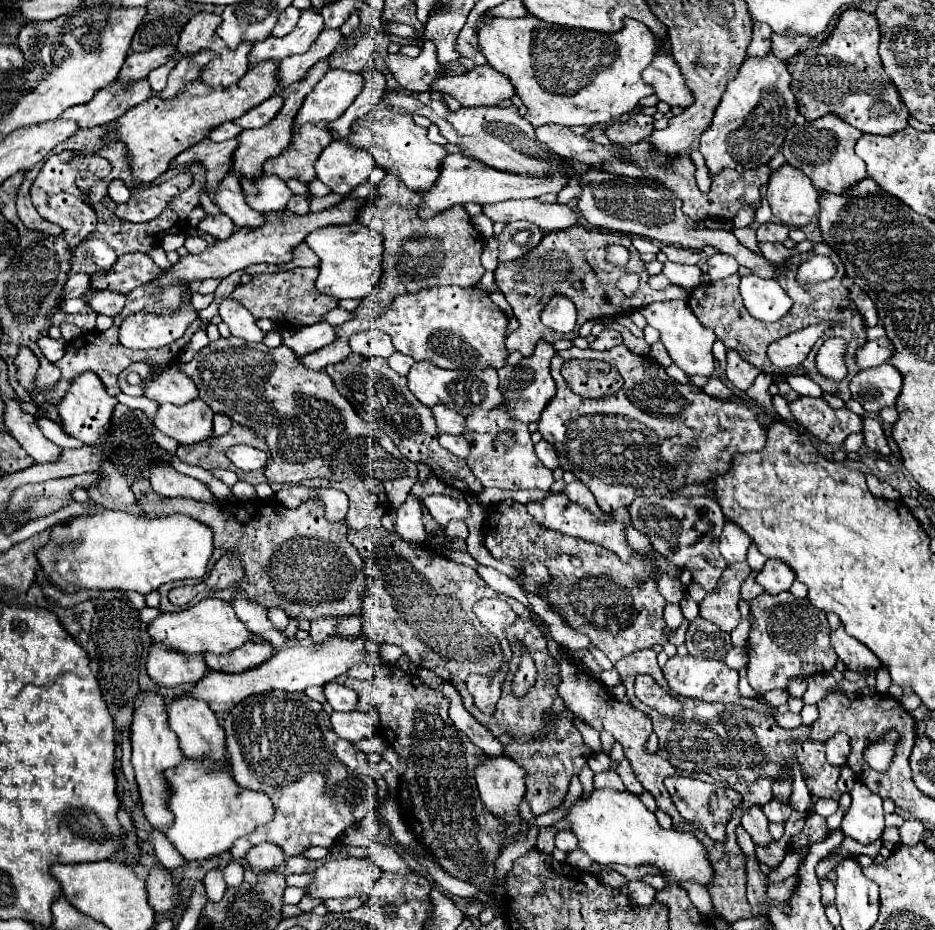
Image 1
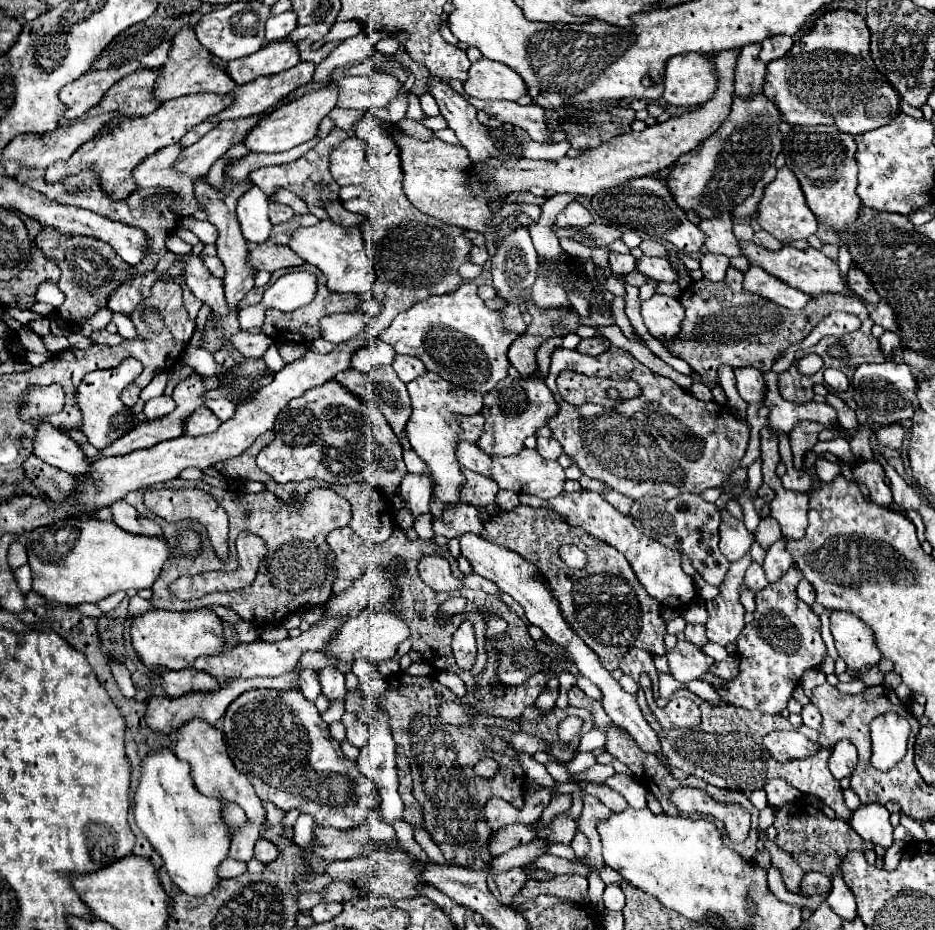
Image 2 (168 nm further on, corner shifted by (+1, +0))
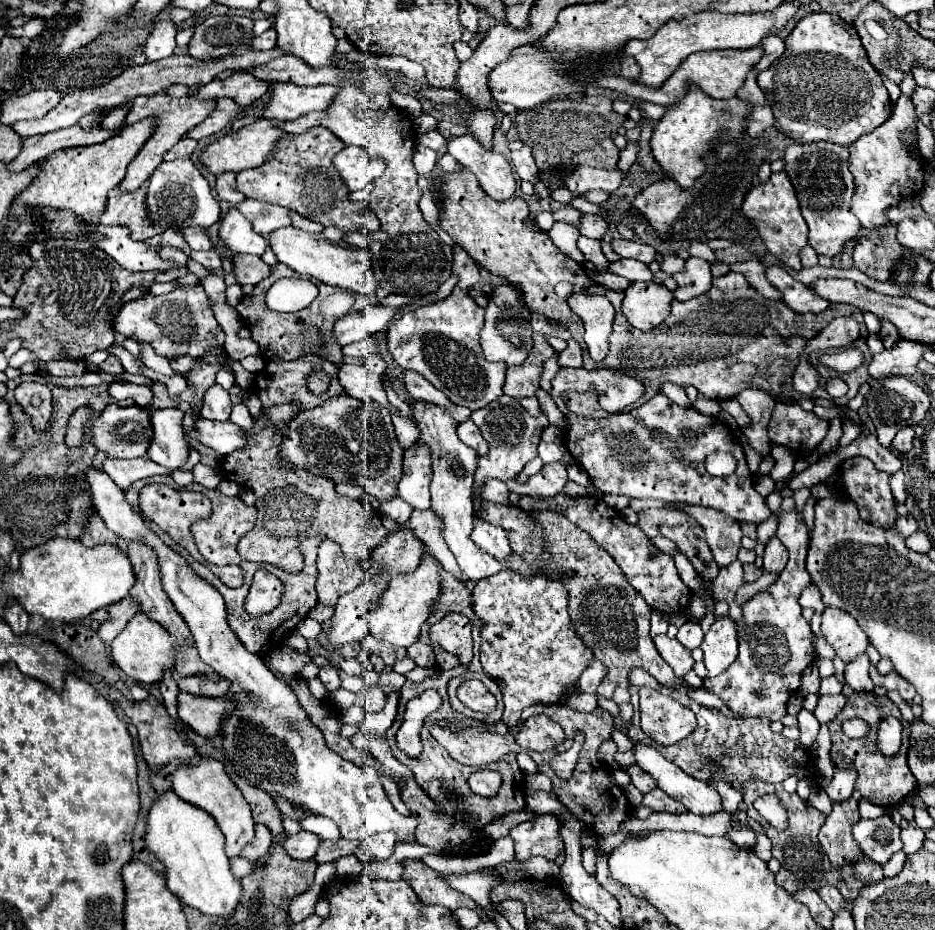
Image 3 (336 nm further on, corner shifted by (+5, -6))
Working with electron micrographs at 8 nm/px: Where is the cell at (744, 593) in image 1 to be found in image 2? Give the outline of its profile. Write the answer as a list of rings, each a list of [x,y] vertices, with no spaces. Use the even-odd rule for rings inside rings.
[[[751,563],[749,565],[749,569],[747,569],[747,573],[745,573],[745,583],[753,589],[753,591],[759,591],[759,589],[763,589],[769,581],[765,579],[765,573],[763,573],[763,567],[759,565],[759,563]]]

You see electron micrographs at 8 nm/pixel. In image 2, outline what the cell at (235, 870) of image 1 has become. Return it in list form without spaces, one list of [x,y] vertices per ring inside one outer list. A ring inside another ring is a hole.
[[[193,719],[189,723],[185,723],[177,733],[177,743],[175,743],[175,749],[173,753],[189,763],[191,767],[191,779],[193,779],[193,785],[197,787],[199,793],[207,795],[207,797],[215,797],[223,803],[235,803],[239,805],[245,815],[247,815],[247,823],[241,825],[241,827],[235,827],[235,831],[231,833],[231,851],[229,851],[229,857],[233,859],[239,859],[239,861],[249,861],[253,857],[253,845],[255,845],[255,839],[259,837],[259,829],[261,829],[261,823],[265,819],[265,809],[261,805],[261,799],[257,799],[249,779],[245,779],[245,775],[241,775],[229,755],[227,755],[227,749],[225,749],[225,741],[223,741],[223,733],[217,731],[215,727],[207,725],[205,721],[199,721],[199,719]]]

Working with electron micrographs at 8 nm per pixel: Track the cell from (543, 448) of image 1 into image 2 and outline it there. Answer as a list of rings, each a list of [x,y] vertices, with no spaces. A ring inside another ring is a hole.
[[[537,437],[537,451],[541,453],[543,459],[557,459],[563,453],[563,447],[557,443],[557,439],[545,439]]]

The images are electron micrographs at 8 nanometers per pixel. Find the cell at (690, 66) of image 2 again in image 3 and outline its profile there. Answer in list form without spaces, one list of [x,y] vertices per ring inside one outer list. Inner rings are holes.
[[[753,47],[753,49],[733,49],[733,51],[699,51],[699,53],[691,53],[677,69],[675,73],[663,83],[661,89],[645,89],[643,85],[637,83],[629,83],[625,79],[619,77],[607,77],[605,81],[601,81],[601,87],[619,91],[619,93],[627,93],[635,99],[643,99],[643,101],[651,101],[657,105],[675,105],[677,101],[681,101],[681,97],[685,97],[685,91],[691,85],[697,85],[705,95],[713,97],[713,99],[731,99],[735,97],[737,89],[743,85],[745,75],[749,73],[749,69],[753,65],[757,65],[757,61],[761,59],[761,47]]]

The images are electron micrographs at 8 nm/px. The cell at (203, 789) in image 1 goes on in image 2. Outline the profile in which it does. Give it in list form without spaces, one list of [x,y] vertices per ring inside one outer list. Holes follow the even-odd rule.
[[[229,803],[229,807],[223,805],[223,819],[229,825],[229,829],[233,829],[233,827],[245,823],[245,811],[241,811],[241,807],[237,807],[233,803]]]

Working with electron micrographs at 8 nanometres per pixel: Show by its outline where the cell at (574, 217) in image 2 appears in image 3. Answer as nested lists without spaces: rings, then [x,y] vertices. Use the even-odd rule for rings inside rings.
[[[583,213],[581,219],[579,219],[577,229],[579,229],[581,235],[585,235],[589,239],[603,239],[603,235],[607,231],[607,223],[597,213]]]

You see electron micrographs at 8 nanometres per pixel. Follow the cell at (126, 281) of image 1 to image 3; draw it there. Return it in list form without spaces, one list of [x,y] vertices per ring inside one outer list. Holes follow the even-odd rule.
[[[201,285],[177,287],[177,291],[171,291],[161,297],[147,293],[141,299],[129,301],[115,315],[113,329],[123,333],[125,337],[149,343],[163,357],[171,355],[199,357],[201,353],[205,353],[205,345],[211,345],[209,333],[213,331],[217,333],[217,337],[221,337],[221,341],[225,339],[221,327],[215,321],[213,311],[209,309],[209,299]]]

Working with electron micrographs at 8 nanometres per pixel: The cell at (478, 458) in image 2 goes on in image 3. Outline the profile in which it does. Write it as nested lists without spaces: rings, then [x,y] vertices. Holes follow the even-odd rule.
[[[489,479],[483,487],[479,485],[473,485],[473,491],[477,491],[483,499],[487,501],[493,501],[493,503],[503,503],[503,505],[509,505],[509,491],[505,487],[503,481],[499,479]]]

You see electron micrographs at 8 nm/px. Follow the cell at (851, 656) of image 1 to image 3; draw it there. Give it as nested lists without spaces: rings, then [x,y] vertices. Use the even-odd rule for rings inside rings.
[[[827,607],[823,611],[821,631],[823,631],[823,637],[827,639],[827,643],[835,649],[837,657],[841,657],[843,663],[855,661],[859,655],[865,653],[865,649],[869,645],[865,633],[857,625],[857,621],[841,609]]]

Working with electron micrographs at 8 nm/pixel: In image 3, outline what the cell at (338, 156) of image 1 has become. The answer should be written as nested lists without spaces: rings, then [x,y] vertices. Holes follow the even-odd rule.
[[[345,147],[333,157],[333,165],[337,167],[343,183],[349,191],[361,191],[373,179],[383,173],[381,161],[373,161],[373,157],[365,157],[365,149],[361,147]]]

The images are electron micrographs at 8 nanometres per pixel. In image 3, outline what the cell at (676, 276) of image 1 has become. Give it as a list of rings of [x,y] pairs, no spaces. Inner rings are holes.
[[[619,259],[609,265],[609,271],[625,277],[629,281],[653,281],[651,269],[637,259]]]

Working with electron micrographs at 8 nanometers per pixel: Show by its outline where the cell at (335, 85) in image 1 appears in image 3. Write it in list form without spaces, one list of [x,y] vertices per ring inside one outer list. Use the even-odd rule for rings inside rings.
[[[261,117],[257,119],[255,123],[243,127],[241,131],[237,133],[229,133],[221,139],[217,139],[215,143],[207,145],[205,151],[201,153],[201,161],[205,163],[205,167],[219,175],[219,173],[225,173],[225,171],[243,171],[243,169],[253,169],[253,167],[259,167],[275,149],[277,149],[277,141],[281,137],[287,135],[287,131],[283,131],[279,125],[283,121],[277,121],[277,119],[267,119],[267,117]]]

